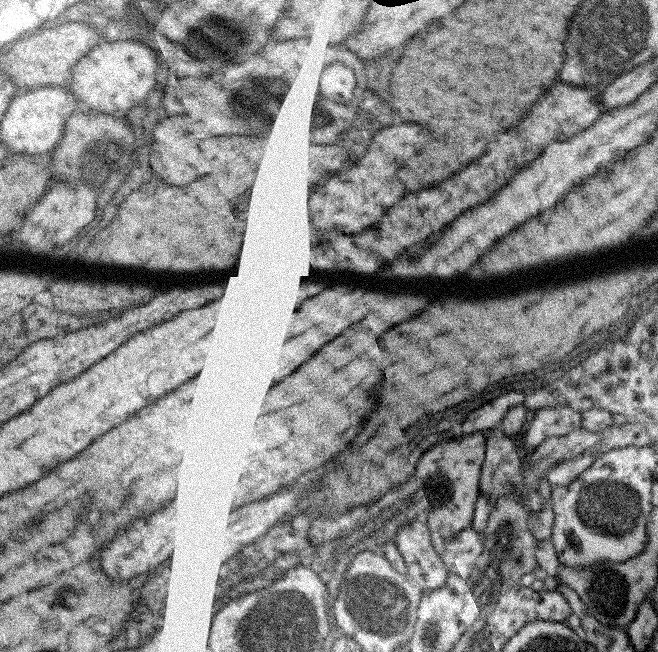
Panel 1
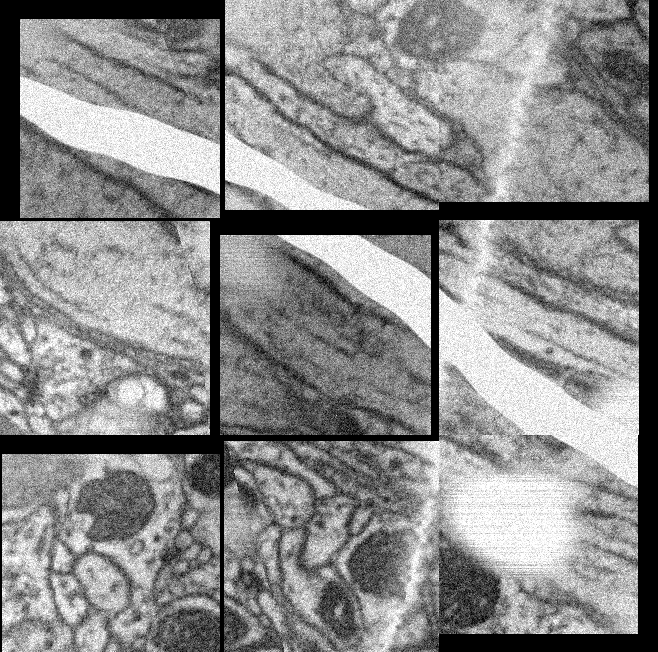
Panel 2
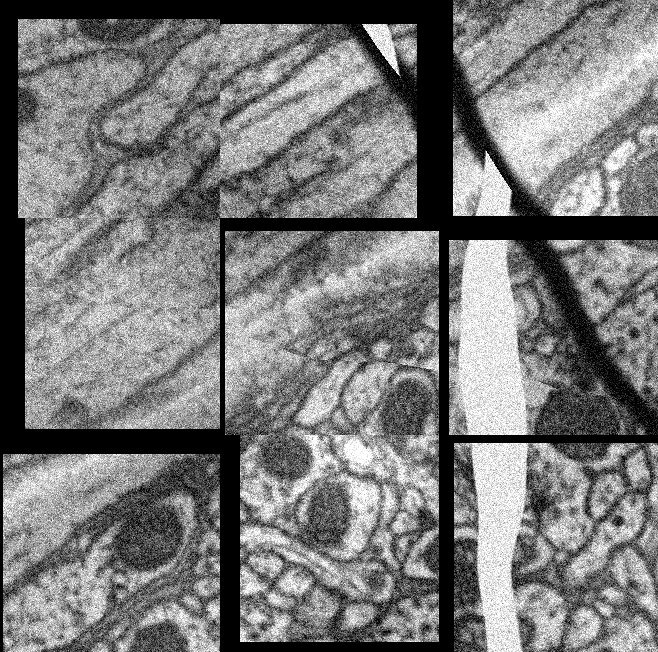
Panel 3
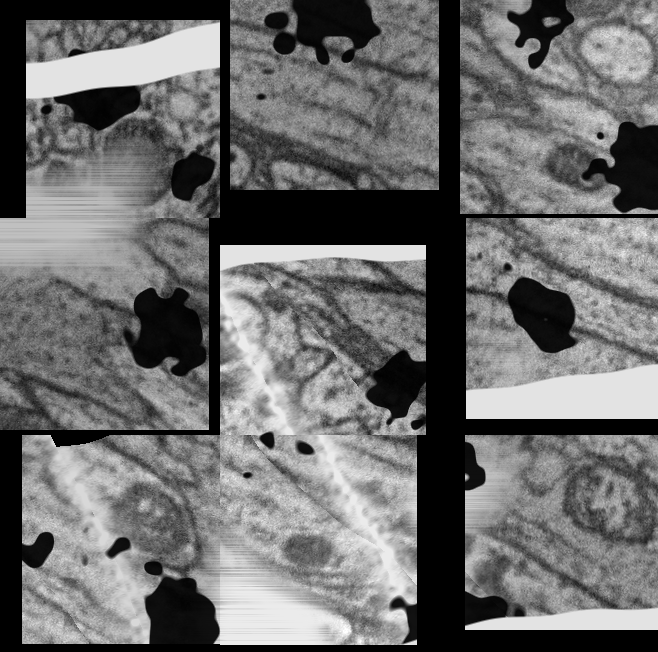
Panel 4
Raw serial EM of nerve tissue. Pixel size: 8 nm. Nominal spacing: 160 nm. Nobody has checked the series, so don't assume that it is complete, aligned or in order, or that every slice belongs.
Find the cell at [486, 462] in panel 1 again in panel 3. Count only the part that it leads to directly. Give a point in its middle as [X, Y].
[403, 425]

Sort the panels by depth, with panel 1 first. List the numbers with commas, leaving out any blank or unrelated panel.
1, 2, 3, 4

